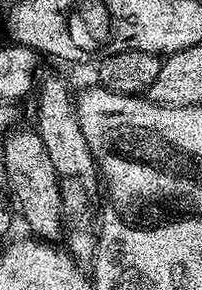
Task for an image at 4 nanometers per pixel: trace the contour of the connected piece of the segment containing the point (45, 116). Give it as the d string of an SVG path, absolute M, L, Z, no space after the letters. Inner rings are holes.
M49 78L42 86L40 83L35 94L36 98L35 129L43 140L43 148L47 148L47 156L51 156L51 164L55 164L55 172L65 180L77 180L73 178L89 178L92 174L96 175L97 163L93 151L87 148L87 136L83 136L81 117L77 115L75 94L69 91L68 84L61 78Z

